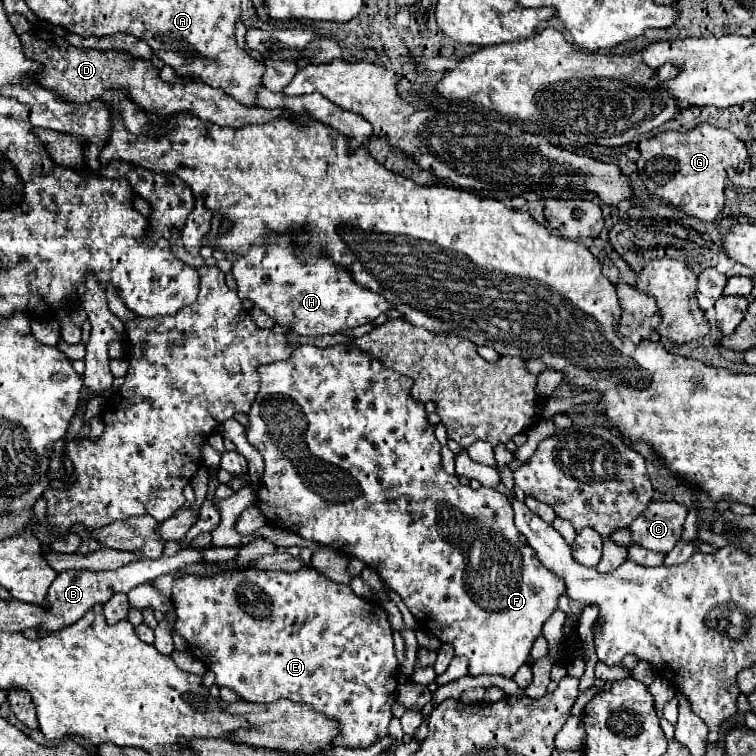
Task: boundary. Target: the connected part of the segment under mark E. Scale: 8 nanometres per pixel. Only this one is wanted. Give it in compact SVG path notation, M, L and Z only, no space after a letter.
M300 568L296 572L254 572L254 570L232 570L224 572L214 578L196 578L196 576L184 576L178 578L172 588L172 602L176 606L176 624L174 632L180 634L188 642L188 650L206 664L206 668L212 668L216 674L216 684L226 686L232 692L236 692L242 700L248 702L276 702L280 698L288 698L298 704L310 704L316 708L316 712L326 714L328 718L336 720L340 724L340 734L332 740L334 748L368 748L374 742L382 740L388 734L388 722L392 718L392 704L396 702L396 688L398 688L398 658L394 654L394 640L392 640L392 626L388 622L388 616L384 608L378 602L364 600L352 592L346 584L336 584L328 580L324 574L320 574L314 568Z

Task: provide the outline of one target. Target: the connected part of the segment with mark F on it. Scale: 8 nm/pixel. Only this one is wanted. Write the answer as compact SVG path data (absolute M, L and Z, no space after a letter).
M336 344L330 348L300 346L292 352L288 360L262 364L258 368L258 378L260 378L260 388L248 412L250 426L246 438L264 458L264 476L262 476L262 488L258 490L256 506L266 516L268 524L290 530L322 546L330 546L374 568L384 580L384 584L402 598L402 602L414 614L418 626L426 626L422 630L434 634L440 642L452 644L456 656L468 658L470 676L498 674L504 678L512 678L518 672L518 668L528 660L532 644L540 636L544 622L556 610L558 598L566 594L566 588L564 582L554 572L550 572L540 564L536 552L532 552L528 544L520 542L520 534L512 520L514 512L506 494L500 494L498 490L492 488L472 490L470 486L460 484L458 476L450 476L444 472L440 464L440 442L434 436L434 426L426 418L428 414L424 412L424 404L420 404L410 396L412 378L384 368L380 360L374 360L356 348L348 348L346 344Z

